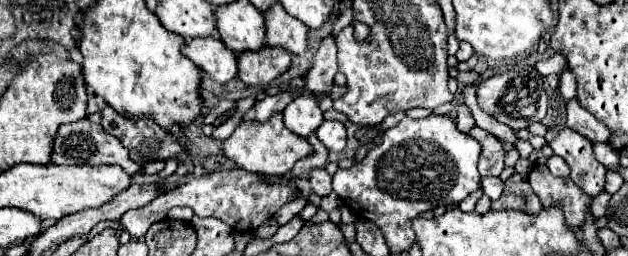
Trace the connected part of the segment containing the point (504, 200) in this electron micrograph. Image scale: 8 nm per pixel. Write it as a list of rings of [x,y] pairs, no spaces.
[[[515,173],[509,177],[509,181],[505,181],[503,193],[495,203],[491,203],[491,209],[493,211],[507,209],[507,211],[539,213],[543,207],[541,207],[541,201],[537,199],[537,195],[533,193],[531,185],[527,183],[527,179],[521,177],[519,173]]]

